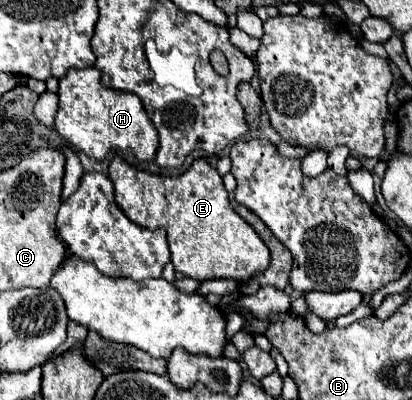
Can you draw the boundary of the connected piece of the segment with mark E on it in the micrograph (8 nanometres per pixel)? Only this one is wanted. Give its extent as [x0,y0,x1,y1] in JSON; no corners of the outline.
[109,156,269,282]

